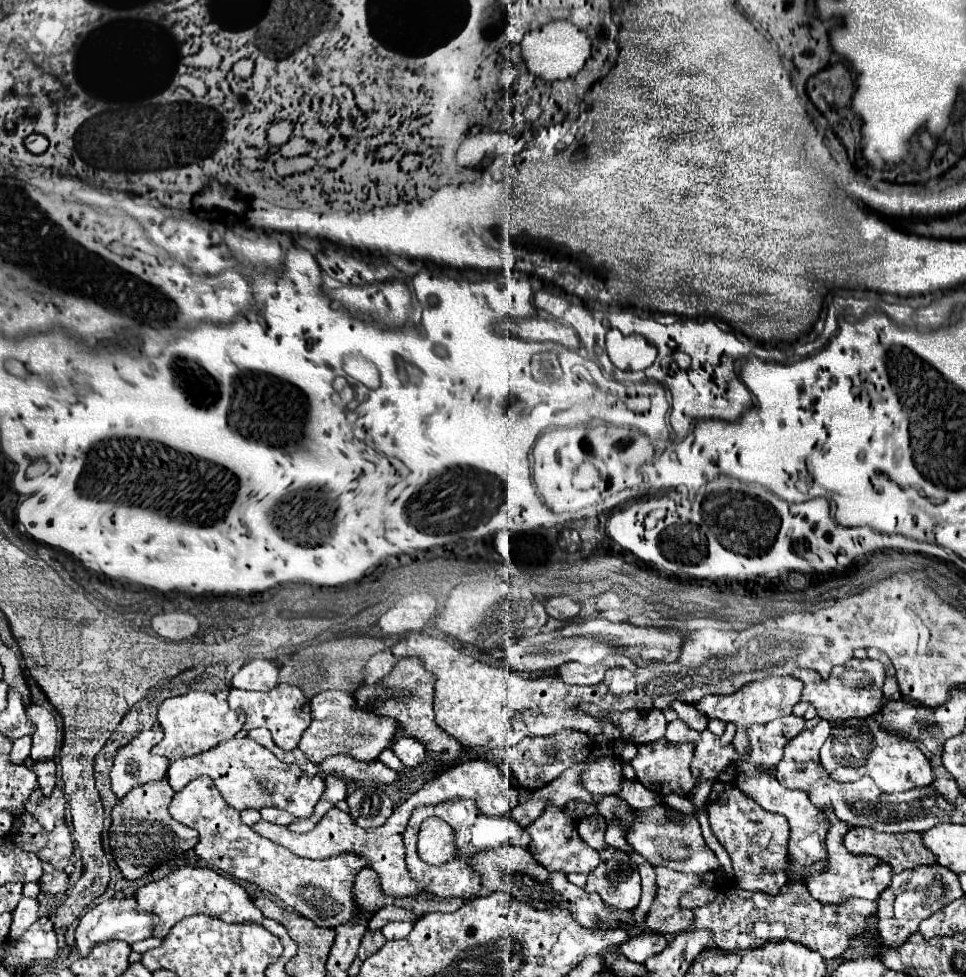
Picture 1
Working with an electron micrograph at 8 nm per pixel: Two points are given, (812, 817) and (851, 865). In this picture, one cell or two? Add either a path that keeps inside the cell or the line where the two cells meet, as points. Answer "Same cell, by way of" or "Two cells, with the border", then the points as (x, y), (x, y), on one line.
Two cells, with the border (806, 885), (806, 879), (810, 875), (824, 874), (826, 869), (828, 869), (829, 855), (826, 841), (831, 821), (828, 814), (825, 814), (824, 809)

